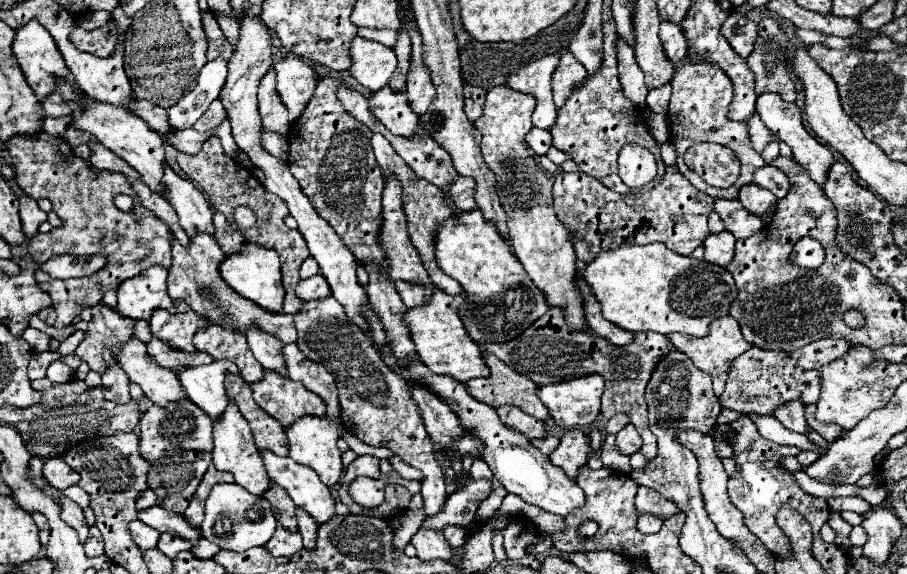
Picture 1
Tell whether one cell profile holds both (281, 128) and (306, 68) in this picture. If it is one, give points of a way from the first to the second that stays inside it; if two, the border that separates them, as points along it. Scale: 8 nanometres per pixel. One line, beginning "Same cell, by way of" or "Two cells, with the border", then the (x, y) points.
Two cells, with the border (273, 67), (277, 74), (276, 90), (278, 91), (278, 94), (280, 95), (282, 102), (286, 105), (287, 111), (289, 112), (289, 121), (292, 124)

